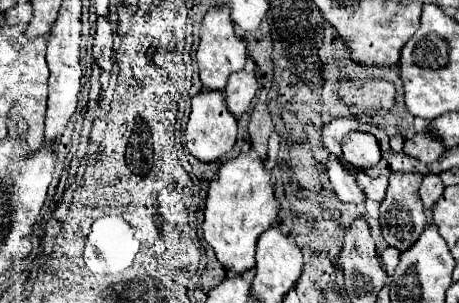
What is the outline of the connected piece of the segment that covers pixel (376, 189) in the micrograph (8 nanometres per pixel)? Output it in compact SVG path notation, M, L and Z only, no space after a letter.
M358 174L356 178L358 178L358 184L366 192L368 198L374 198L376 202L382 202L384 190L386 190L386 184L388 184L388 178L376 178L376 180L372 180L366 174Z

